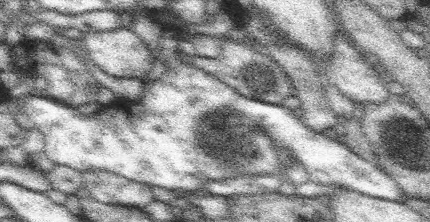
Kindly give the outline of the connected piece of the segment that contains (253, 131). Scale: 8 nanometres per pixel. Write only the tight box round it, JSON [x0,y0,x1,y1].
[16,28,408,202]

